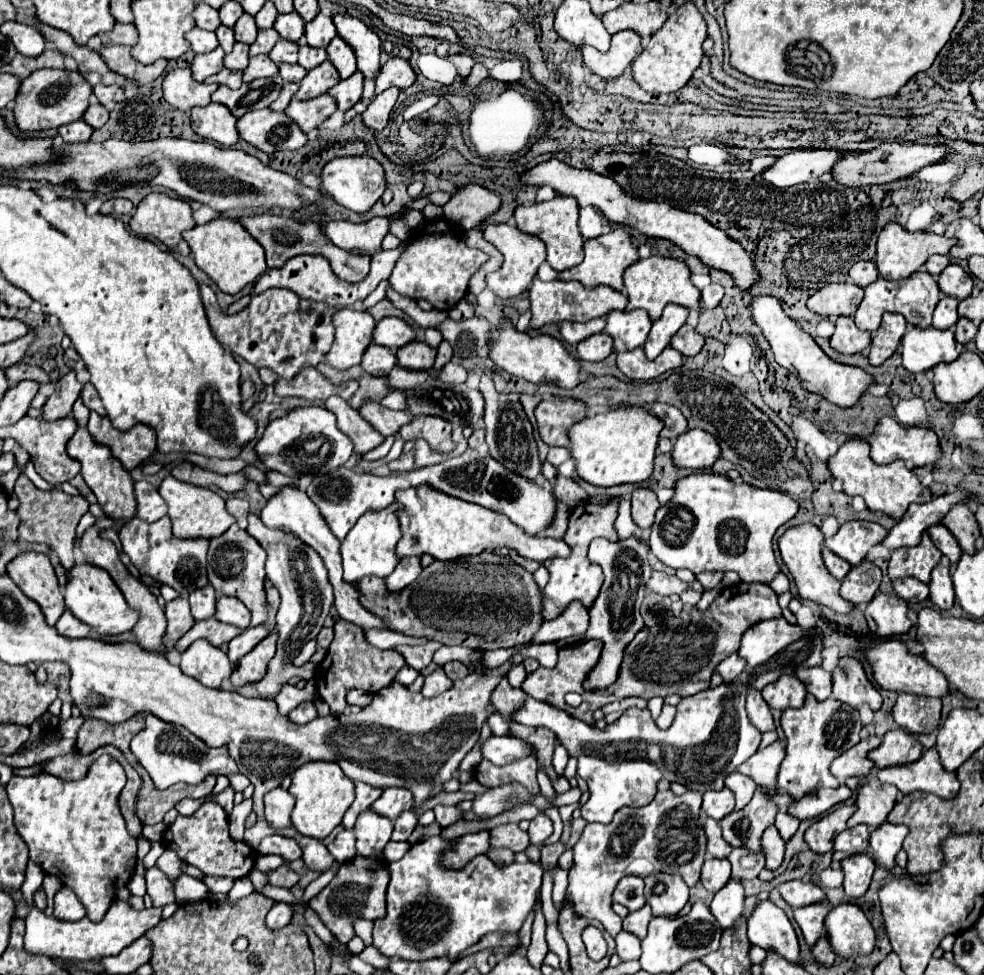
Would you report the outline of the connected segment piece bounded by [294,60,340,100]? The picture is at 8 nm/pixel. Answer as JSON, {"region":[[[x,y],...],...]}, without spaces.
{"region":[[[326,60],[322,66],[310,70],[302,82],[300,82],[300,88],[298,92],[294,94],[296,100],[310,100],[310,98],[316,98],[324,92],[328,92],[334,84],[340,82],[340,76],[336,72],[336,68]]]}

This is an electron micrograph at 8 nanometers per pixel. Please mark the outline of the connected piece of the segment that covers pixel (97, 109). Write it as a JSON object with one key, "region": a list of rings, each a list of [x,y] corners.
{"region":[[[92,102],[88,106],[88,110],[84,112],[82,120],[92,128],[102,128],[106,124],[106,120],[108,120],[108,110],[100,102]]]}

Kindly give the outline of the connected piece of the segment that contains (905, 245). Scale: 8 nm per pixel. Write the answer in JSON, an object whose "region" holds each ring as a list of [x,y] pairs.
{"region":[[[888,224],[878,236],[878,254],[876,266],[882,278],[886,280],[904,280],[920,270],[920,266],[932,254],[948,254],[956,242],[946,236],[938,236],[932,232],[906,232],[900,224]]]}

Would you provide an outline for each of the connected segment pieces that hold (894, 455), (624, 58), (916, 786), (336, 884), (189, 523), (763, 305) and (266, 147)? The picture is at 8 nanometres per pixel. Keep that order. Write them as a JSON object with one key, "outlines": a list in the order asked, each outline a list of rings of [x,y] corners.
{"outlines":[[[[884,416],[876,424],[874,436],[868,438],[866,442],[870,444],[870,458],[876,464],[890,464],[894,460],[910,460],[914,466],[926,466],[926,464],[936,464],[940,458],[938,438],[932,430],[928,430],[928,428],[906,428],[890,416]]],[[[622,30],[612,36],[612,46],[606,54],[598,52],[592,46],[582,46],[582,60],[584,66],[592,70],[592,74],[600,76],[602,80],[618,78],[626,66],[632,64],[636,58],[636,52],[640,48],[640,36],[632,30]]],[[[936,748],[928,750],[920,760],[912,764],[878,770],[878,780],[894,784],[902,794],[918,790],[936,794],[940,798],[954,798],[960,790],[956,772],[946,772],[942,768]]],[[[354,858],[348,864],[344,864],[334,880],[316,896],[310,900],[310,908],[320,916],[324,926],[334,934],[334,938],[342,944],[348,944],[354,938],[354,928],[352,922],[356,918],[366,918],[366,920],[376,920],[386,914],[386,886],[388,886],[388,868],[386,862],[376,862],[368,858]]],[[[168,476],[162,486],[160,486],[160,496],[166,500],[168,504],[168,516],[172,520],[172,530],[176,538],[216,538],[220,534],[224,534],[236,520],[226,512],[226,504],[224,500],[208,490],[208,488],[200,488],[200,486],[192,486],[186,482],[180,482],[172,476]]],[[[772,296],[754,298],[750,304],[750,312],[752,312],[754,322],[762,328],[766,340],[770,342],[776,362],[782,368],[788,368],[792,374],[796,374],[800,378],[804,390],[818,394],[836,406],[850,408],[860,400],[860,396],[868,390],[868,386],[874,384],[874,378],[870,374],[866,374],[862,368],[846,366],[846,364],[838,364],[838,362],[830,360],[820,350],[820,346],[814,342],[814,338],[810,334],[806,334],[802,328],[796,328],[794,320],[784,314],[784,310],[780,308],[780,302],[776,298],[772,298]]],[[[270,108],[246,112],[246,116],[236,122],[236,128],[242,140],[266,154],[296,150],[308,142],[306,134],[294,124],[294,120],[284,112],[272,112]]]]}

